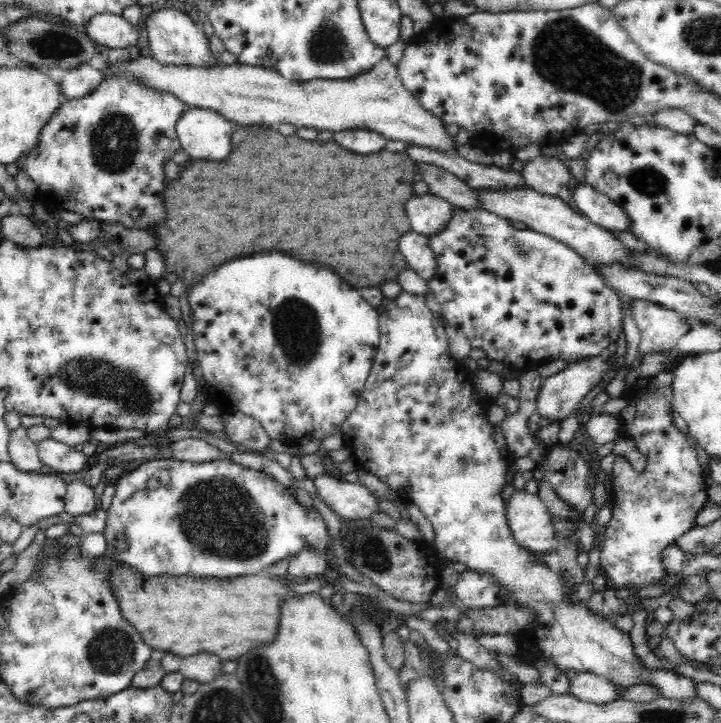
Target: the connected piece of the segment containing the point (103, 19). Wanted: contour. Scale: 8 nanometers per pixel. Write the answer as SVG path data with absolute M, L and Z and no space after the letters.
M94 14L81 29L99 46L126 48L138 42L138 30L123 15Z

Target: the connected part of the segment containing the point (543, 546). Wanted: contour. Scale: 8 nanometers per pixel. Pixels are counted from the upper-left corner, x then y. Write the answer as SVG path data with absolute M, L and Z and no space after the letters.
M514 490L506 500L506 521L518 547L546 552L557 545L550 513L537 494Z

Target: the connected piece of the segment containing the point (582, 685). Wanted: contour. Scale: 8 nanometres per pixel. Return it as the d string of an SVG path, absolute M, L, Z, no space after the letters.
M576 672L566 685L568 694L577 700L593 704L605 704L616 698L616 687L607 678L593 672Z

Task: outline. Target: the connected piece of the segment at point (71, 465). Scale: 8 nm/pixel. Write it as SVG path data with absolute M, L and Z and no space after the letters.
M52 437L43 440L37 447L40 460L56 473L78 473L91 462L91 460L87 460L87 456L82 451L78 452L74 447L56 441Z

